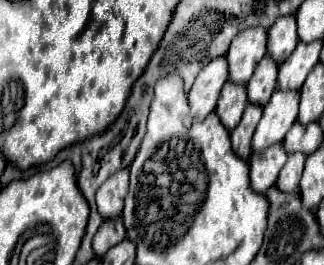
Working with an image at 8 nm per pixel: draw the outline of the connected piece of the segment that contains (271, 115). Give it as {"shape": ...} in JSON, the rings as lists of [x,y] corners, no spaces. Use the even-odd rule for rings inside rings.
{"shape":[[[276,90],[272,94],[270,102],[264,106],[262,120],[252,136],[252,152],[260,152],[260,148],[268,148],[284,140],[286,132],[296,122],[298,100],[300,94],[294,90],[290,92]]]}

